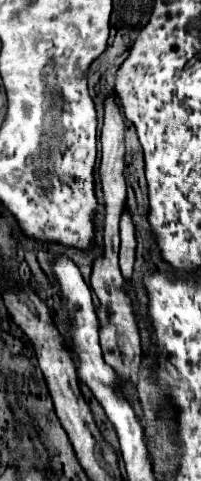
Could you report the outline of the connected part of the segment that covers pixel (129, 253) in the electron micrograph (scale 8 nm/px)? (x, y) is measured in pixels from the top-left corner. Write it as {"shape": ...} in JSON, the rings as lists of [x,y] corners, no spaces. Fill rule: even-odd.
{"shape":[[[124,205],[122,217],[120,217],[120,269],[126,281],[132,281],[134,261],[136,261],[136,229]]]}

